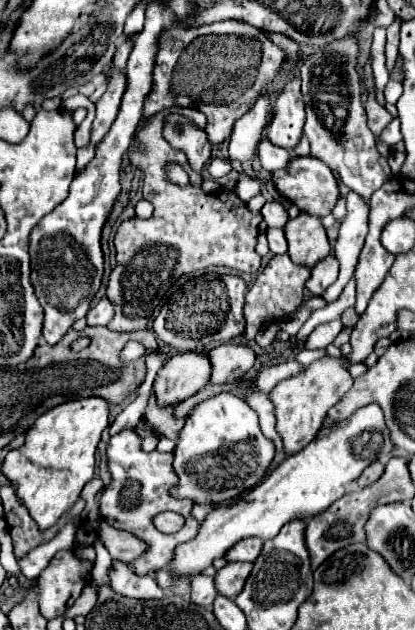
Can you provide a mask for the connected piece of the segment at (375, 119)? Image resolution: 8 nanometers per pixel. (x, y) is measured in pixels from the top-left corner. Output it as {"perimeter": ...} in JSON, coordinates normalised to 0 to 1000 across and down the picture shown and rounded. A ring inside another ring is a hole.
{"perimeter":[[[894,149],[889,152],[889,159],[880,162],[880,175],[884,175],[884,184],[889,184],[889,190],[884,190],[884,197],[889,197],[889,203],[899,206],[899,213],[918,213],[918,206],[942,194],[942,181],[923,171],[923,168],[913,168],[908,162],[904,162],[904,152]]]}

